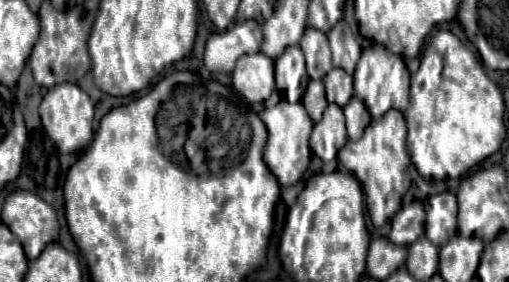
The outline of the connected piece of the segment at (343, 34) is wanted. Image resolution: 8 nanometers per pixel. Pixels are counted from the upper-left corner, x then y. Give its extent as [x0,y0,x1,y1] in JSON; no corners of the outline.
[329,19,361,73]

